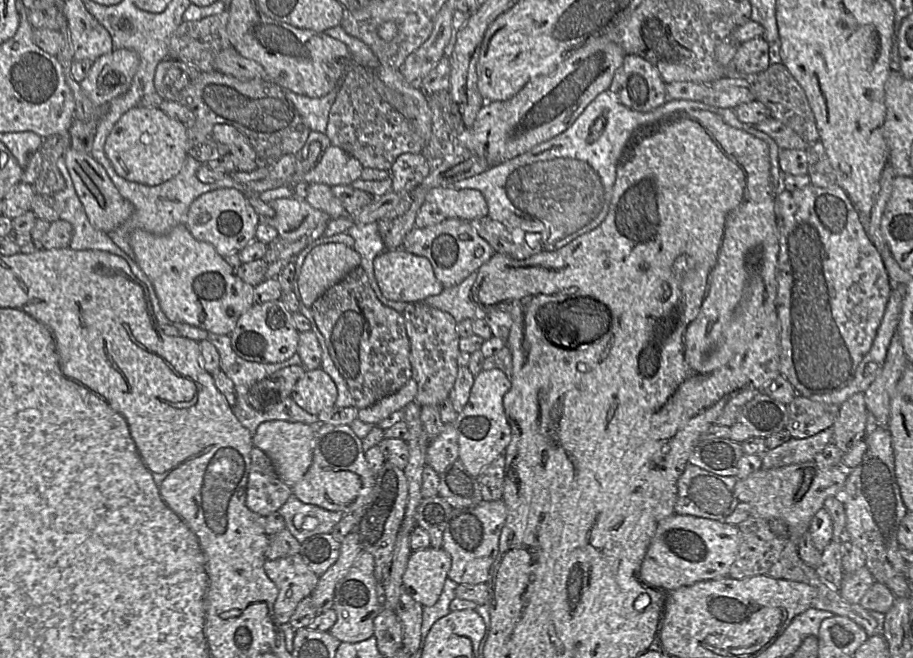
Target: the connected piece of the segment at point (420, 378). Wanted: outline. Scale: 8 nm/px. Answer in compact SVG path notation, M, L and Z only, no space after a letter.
M411 303L403 312L405 329L410 341L410 363L412 378L417 383L417 394L414 401L419 405L439 406L448 398L459 366L458 356L460 337L456 331L457 321L447 312L425 303Z

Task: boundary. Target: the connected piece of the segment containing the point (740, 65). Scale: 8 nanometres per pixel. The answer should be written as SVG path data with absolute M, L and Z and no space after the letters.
M762 37L743 42L736 51L732 69L741 76L758 75L772 64L769 49L769 43Z

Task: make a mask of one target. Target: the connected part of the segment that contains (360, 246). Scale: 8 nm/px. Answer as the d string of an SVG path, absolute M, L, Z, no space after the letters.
M371 222L368 224L355 224L349 228L346 233L353 237L355 241L352 248L358 252L361 257L359 267L366 272L368 280L378 298L383 298L378 289L373 272L374 259L379 254L386 251L384 242L378 230L377 222Z

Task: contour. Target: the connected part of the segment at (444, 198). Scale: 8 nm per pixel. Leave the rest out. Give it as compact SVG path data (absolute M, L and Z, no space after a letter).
M430 189L425 202L435 204L446 218L473 219L488 217L488 206L483 194L476 189Z

